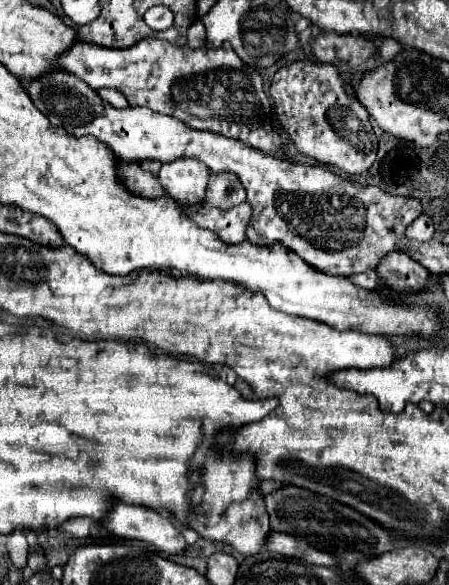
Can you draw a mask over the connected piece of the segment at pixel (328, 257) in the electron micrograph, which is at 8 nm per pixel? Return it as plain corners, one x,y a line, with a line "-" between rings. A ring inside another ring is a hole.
64,69
36,77
24,89
52,125
64,127
76,137
94,135
122,161
156,159
168,163
172,159
192,157
202,161
210,171
234,171
254,209
246,231
248,239
260,245
280,241
308,265
328,275
350,275
374,269
376,263
394,249
396,241
404,237
406,227
422,213
422,203
416,197
394,197
380,187
342,179
322,167
276,159
246,143
212,131
192,129
180,123
180,119
148,111
146,107
116,109
90,85

